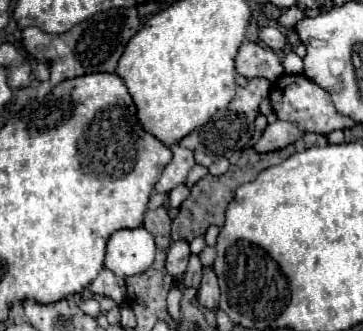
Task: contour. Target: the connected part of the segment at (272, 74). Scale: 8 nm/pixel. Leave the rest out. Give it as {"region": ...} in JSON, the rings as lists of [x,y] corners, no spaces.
{"region":[[[245,41],[239,47],[239,53],[235,57],[235,69],[239,75],[247,79],[265,77],[269,81],[277,81],[285,73],[273,49],[261,43],[251,43],[251,41]]]}

